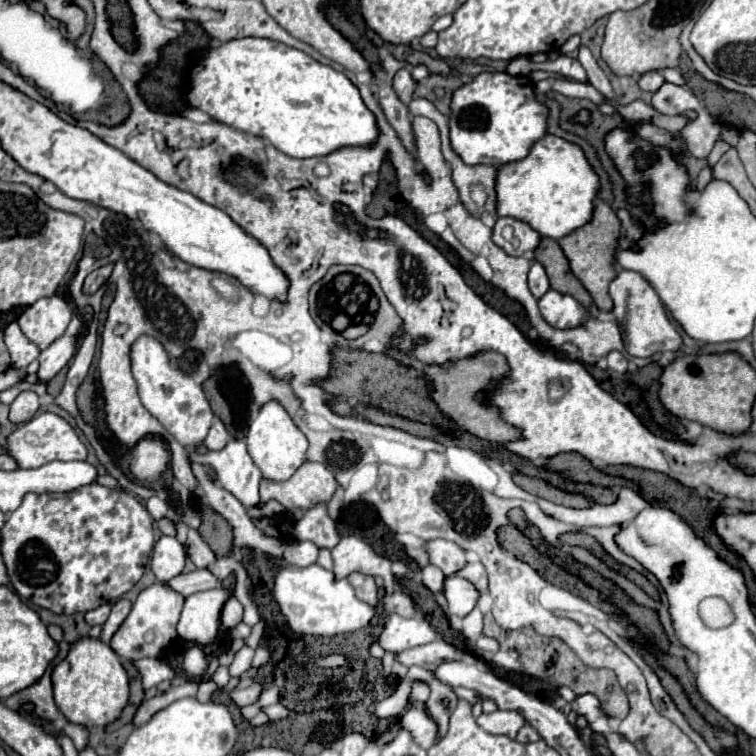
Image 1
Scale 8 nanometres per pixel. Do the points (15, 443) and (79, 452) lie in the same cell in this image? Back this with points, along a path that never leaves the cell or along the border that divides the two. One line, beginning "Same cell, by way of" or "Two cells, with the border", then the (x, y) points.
Same cell, by way of (46, 451), (66, 447), (81, 448)

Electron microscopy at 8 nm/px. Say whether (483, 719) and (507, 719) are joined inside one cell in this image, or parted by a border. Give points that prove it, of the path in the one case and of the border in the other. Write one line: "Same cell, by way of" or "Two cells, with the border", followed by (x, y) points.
Same cell, by way of (495, 718)

